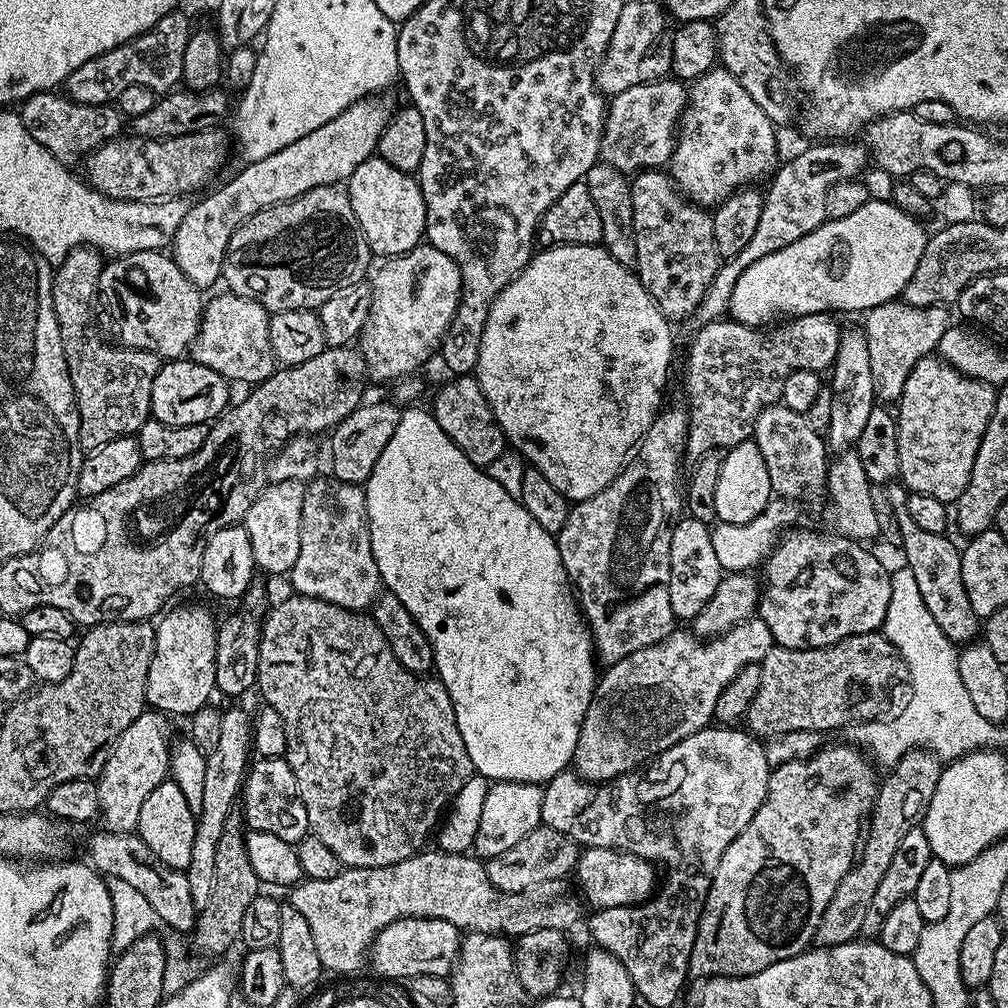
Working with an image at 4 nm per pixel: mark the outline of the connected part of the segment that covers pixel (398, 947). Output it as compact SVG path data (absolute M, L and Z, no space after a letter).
M407 916L390 922L374 938L370 949L370 964L380 976L406 982L411 976L447 977L460 958L461 929L442 918Z

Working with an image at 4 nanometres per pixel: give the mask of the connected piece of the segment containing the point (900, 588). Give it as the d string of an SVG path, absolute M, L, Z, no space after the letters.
M900 566L897 572L891 573L891 578L890 606L886 606L882 635L896 647L900 652L900 657L906 662L910 695L903 707L891 718L863 720L861 724L851 725L851 743L867 753L884 770L894 767L902 758L902 754L906 754L912 748L926 748L944 762L957 760L959 756L965 756L968 752L991 749L995 745L992 743L999 738L1001 729L989 720L984 720L982 714L978 714L974 702L970 702L970 694L966 694L966 686L962 686L962 678L958 674L954 645L946 638L946 634L942 634L942 626L934 622L934 614L926 610L926 601L922 599L922 594L918 591L914 570Z

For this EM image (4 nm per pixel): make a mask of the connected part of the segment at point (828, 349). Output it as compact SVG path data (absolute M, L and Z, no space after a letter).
M831 311L806 314L787 322L777 323L775 327L752 327L737 324L731 318L721 318L703 324L695 330L696 337L688 348L688 369L684 372L684 392L688 395L686 411L688 414L687 455L692 458L705 456L715 448L730 449L735 444L749 439L758 414L764 408L777 403L782 394L782 385L794 370L814 370L823 373L831 369L836 360L842 327Z

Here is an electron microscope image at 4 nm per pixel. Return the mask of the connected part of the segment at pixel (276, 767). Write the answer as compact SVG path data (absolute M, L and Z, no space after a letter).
M265 756L249 767L242 789L242 811L244 823L251 831L274 834L282 842L295 845L309 835L306 806L298 794L298 782L287 759Z

